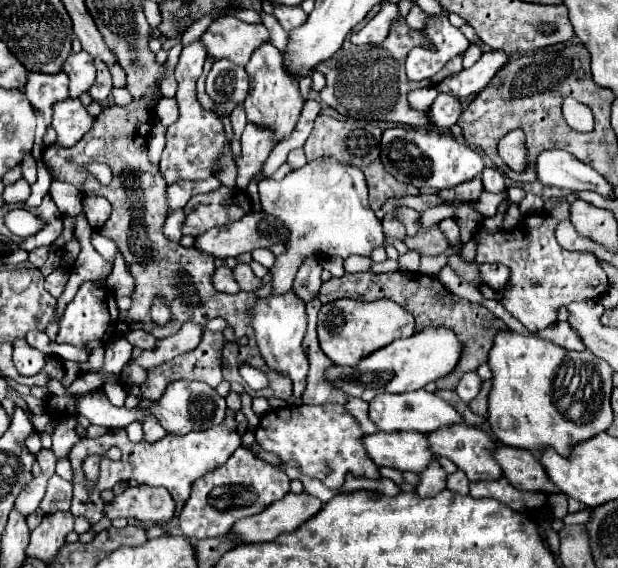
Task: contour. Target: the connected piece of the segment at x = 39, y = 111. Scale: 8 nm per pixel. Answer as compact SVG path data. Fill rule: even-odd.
M64 72L58 74L30 74L26 84L26 96L36 112L35 141L32 148L34 158L42 158L42 136L46 134L48 124L52 122L52 108L56 102L68 98L68 76Z

